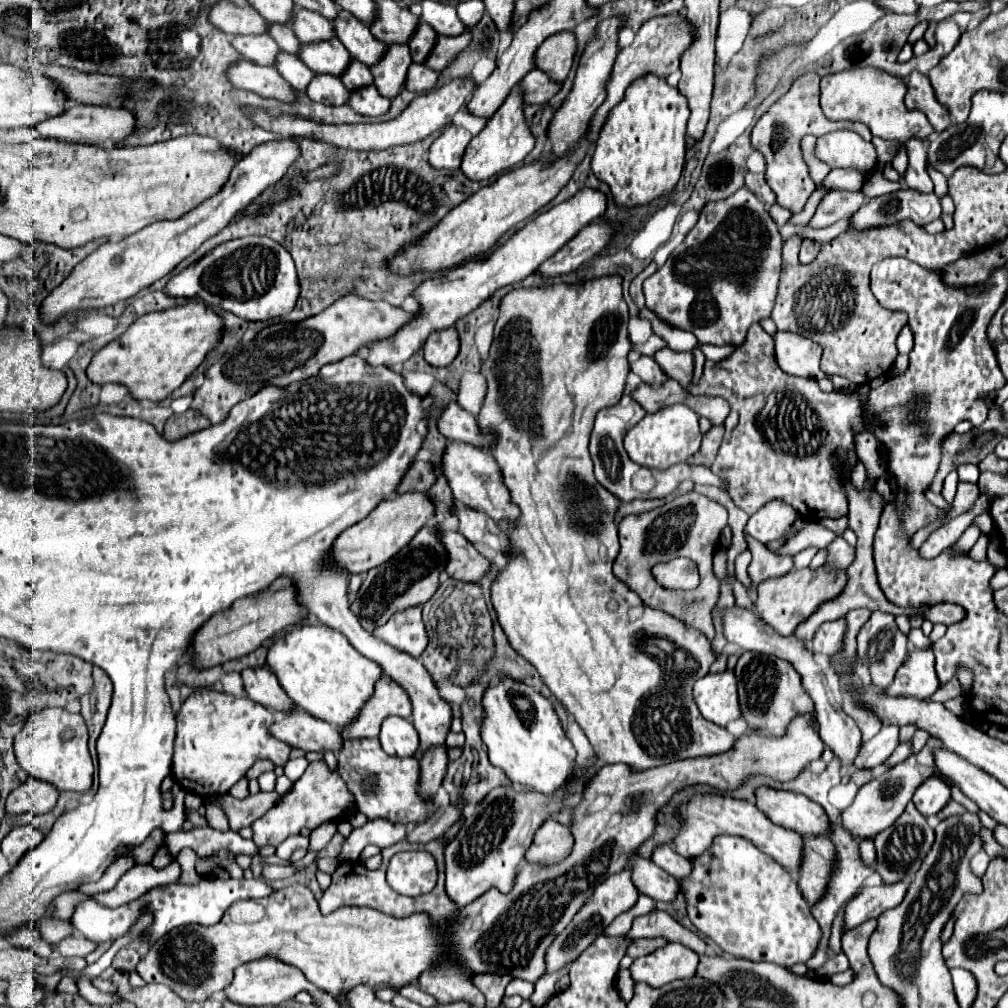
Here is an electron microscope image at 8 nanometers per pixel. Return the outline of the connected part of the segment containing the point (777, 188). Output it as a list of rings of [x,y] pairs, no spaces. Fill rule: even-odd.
[[[808,72],[794,80],[792,88],[770,106],[770,110],[756,122],[750,134],[752,146],[764,154],[766,158],[766,182],[774,190],[778,204],[790,212],[800,212],[808,200],[808,196],[816,190],[816,184],[808,176],[808,168],[800,156],[800,138],[806,134],[824,136],[834,130],[854,130],[864,140],[872,140],[872,132],[866,124],[860,122],[832,122],[822,114],[822,108],[818,104],[820,96],[820,76],[814,72]]]

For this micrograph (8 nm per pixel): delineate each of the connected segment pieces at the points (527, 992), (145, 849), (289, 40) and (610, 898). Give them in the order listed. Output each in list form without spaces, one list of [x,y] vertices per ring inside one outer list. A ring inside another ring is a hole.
[[[514,978],[505,989],[505,996],[510,997],[510,990],[512,994],[520,995],[524,1000],[528,1000],[534,992],[534,985],[519,978]]]
[[[156,828],[156,832],[152,832],[142,844],[128,850],[126,854],[132,856],[136,860],[136,864],[150,864],[150,860],[154,858],[154,854],[162,846],[162,842],[164,842],[164,832],[160,828]]]
[[[268,24],[268,34],[274,38],[274,42],[280,46],[280,50],[290,52],[290,54],[298,54],[300,48],[300,40],[296,38],[296,34],[292,32],[292,28],[288,24]]]
[[[624,868],[618,876],[610,876],[608,880],[604,880],[592,894],[592,900],[588,900],[588,904],[584,904],[584,908],[574,916],[572,924],[568,924],[568,928],[556,938],[556,944],[552,944],[552,948],[548,948],[548,972],[554,972],[560,966],[564,966],[566,962],[578,958],[592,944],[592,940],[596,940],[600,936],[600,928],[610,924],[620,912],[626,912],[628,908],[632,908],[636,904],[636,900],[638,900],[638,890],[632,884],[632,870]]]

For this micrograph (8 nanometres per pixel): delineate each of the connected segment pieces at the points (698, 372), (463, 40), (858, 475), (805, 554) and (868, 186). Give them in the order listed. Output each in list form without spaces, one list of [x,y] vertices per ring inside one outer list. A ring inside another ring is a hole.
[[[696,346],[696,348],[692,350],[692,354],[694,354],[694,376],[692,376],[690,386],[700,380],[700,376],[702,376],[702,366],[704,366],[704,360],[706,360],[704,354],[702,354],[702,350],[700,350],[700,346]]]
[[[462,32],[460,36],[438,36],[434,48],[428,52],[424,64],[436,72],[440,72],[458,50],[462,50],[470,42],[470,32]]]
[[[858,460],[851,474],[852,484],[854,484],[854,487],[858,488],[858,490],[862,490],[865,487],[866,478],[867,473],[866,468],[864,468],[864,462],[862,462],[862,460]]]
[[[802,550],[802,552],[794,554],[794,556],[792,556],[792,558],[794,558],[794,568],[806,568],[806,566],[810,564],[810,560],[814,558],[816,552],[818,552],[818,550]]]
[[[874,172],[872,178],[862,186],[862,192],[868,196],[868,198],[876,198],[880,194],[888,194],[888,192],[894,192],[894,190],[900,190],[902,184],[900,180],[898,182],[892,182],[888,180],[882,172]]]

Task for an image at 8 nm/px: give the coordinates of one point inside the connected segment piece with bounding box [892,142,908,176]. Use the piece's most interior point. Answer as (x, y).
(899, 162)

